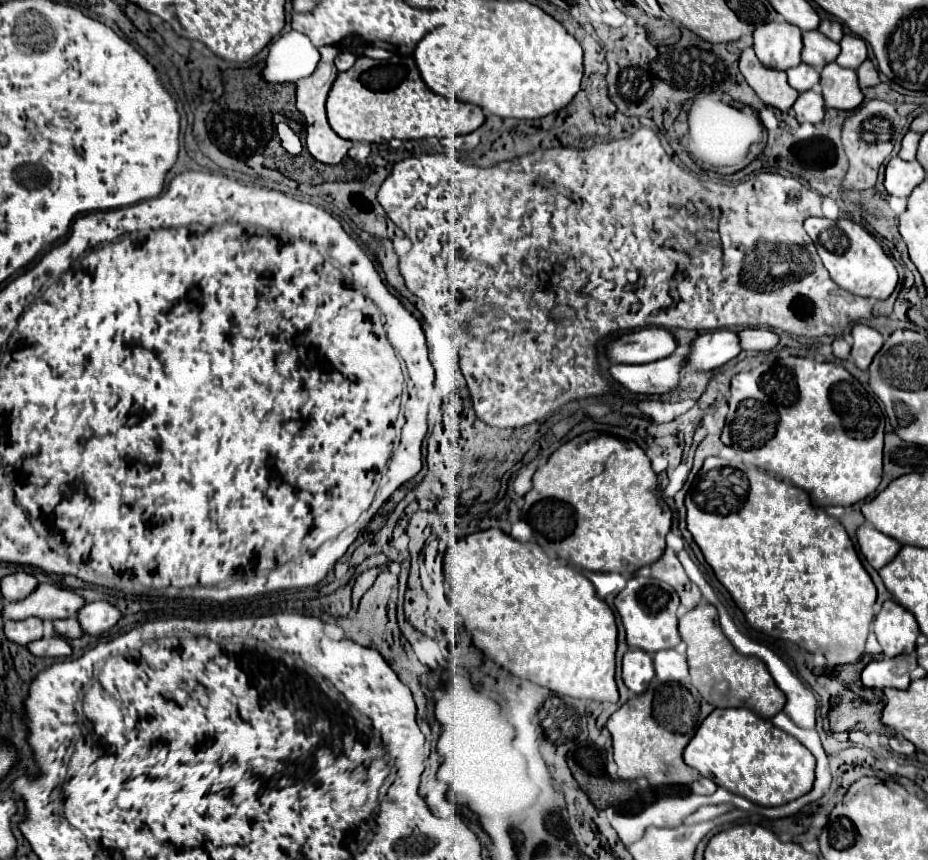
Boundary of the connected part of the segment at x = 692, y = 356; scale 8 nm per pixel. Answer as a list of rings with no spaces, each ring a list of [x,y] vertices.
[[[722,329],[722,331],[712,331],[712,333],[704,333],[700,335],[690,351],[688,351],[688,367],[696,367],[698,371],[710,371],[710,369],[718,369],[722,365],[726,365],[730,359],[734,359],[738,353],[742,351],[740,347],[740,337],[738,337],[738,331],[728,331],[728,329]]]

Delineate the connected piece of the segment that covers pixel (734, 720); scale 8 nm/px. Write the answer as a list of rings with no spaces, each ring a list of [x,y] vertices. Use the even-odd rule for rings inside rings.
[[[746,707],[714,709],[690,739],[684,761],[718,787],[766,807],[784,805],[806,795],[814,783],[816,763],[814,755],[796,737]]]

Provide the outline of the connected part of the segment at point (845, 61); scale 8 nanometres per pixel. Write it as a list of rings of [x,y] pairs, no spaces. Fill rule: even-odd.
[[[844,35],[840,41],[840,55],[836,59],[836,63],[840,67],[848,67],[848,69],[858,69],[862,65],[862,61],[868,57],[868,49],[866,43],[856,37],[856,35]]]

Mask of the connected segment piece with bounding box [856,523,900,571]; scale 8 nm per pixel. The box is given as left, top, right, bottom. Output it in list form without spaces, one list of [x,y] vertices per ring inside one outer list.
[[[864,523],[858,527],[856,531],[856,539],[858,539],[858,545],[860,545],[860,551],[862,555],[866,557],[866,561],[878,571],[882,569],[886,563],[890,563],[898,549],[900,549],[900,543],[896,543],[896,539],[876,531],[872,525]]]

